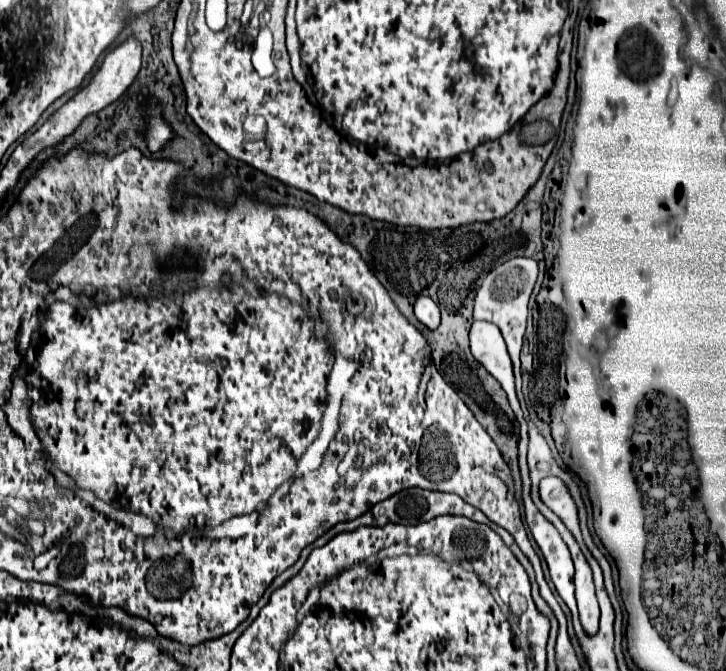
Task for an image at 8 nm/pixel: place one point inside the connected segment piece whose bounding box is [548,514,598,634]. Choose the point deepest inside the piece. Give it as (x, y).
(587, 604)

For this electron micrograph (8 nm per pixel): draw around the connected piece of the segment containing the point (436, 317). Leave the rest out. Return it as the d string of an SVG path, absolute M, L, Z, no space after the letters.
M418 295L414 303L414 314L424 326L436 330L440 326L440 308L432 298Z

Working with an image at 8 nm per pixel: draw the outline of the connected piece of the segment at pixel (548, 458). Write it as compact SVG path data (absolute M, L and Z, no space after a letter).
M534 422L528 424L528 434L530 434L528 466L530 466L532 484L540 486L540 480L546 478L546 476L560 476L560 478L566 478L566 480L572 478L570 472L562 470L562 468L556 464L550 448L548 448L548 444L546 444L546 440L544 440L544 436L540 434L540 430L538 430L538 426L536 426Z

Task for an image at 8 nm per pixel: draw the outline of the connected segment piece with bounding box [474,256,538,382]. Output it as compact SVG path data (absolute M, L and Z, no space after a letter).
M514 256L512 260L507 260L502 266L494 268L486 274L486 278L476 294L476 300L474 300L474 320L486 320L500 328L500 332L506 340L510 358L514 362L518 382L522 382L520 380L520 350L522 350L522 338L524 338L524 330L526 330L528 300L534 290L536 278L538 278L538 262L532 258Z

